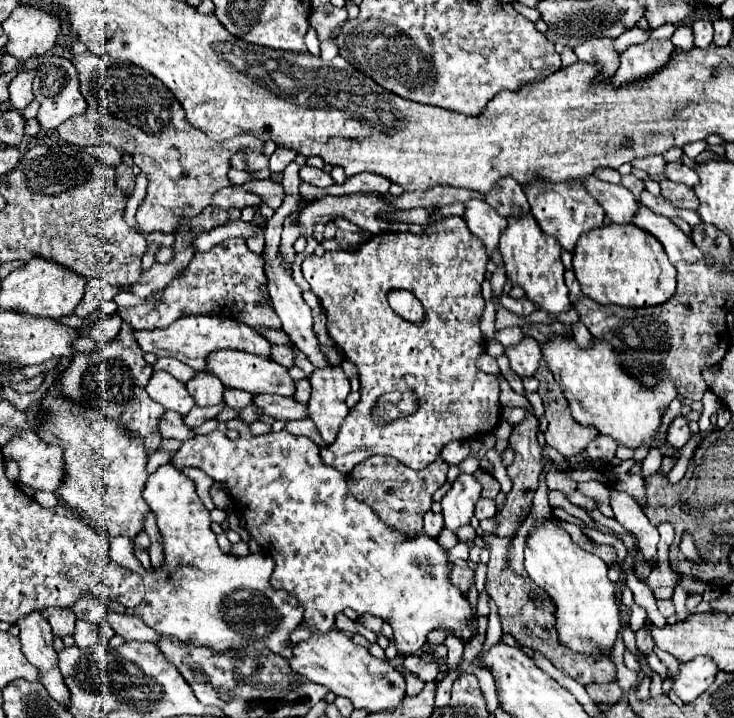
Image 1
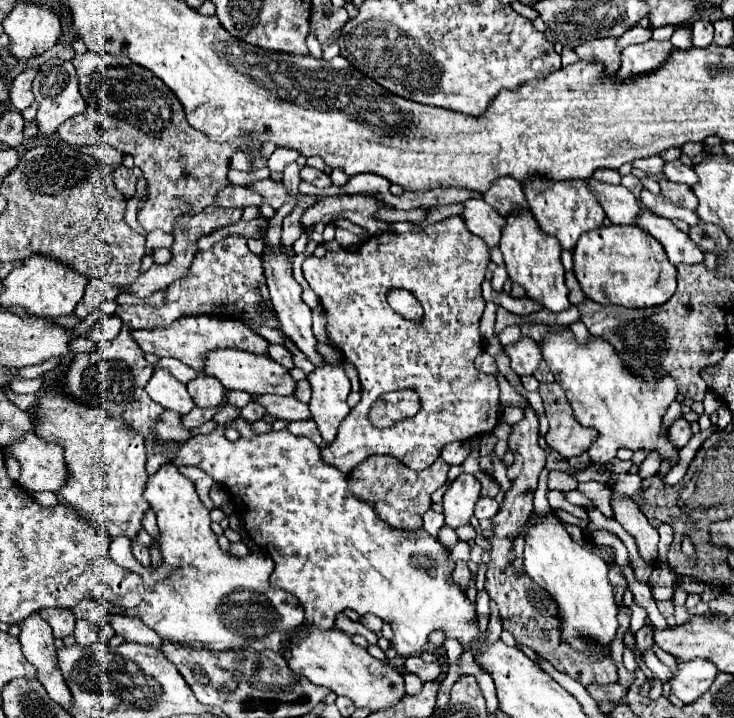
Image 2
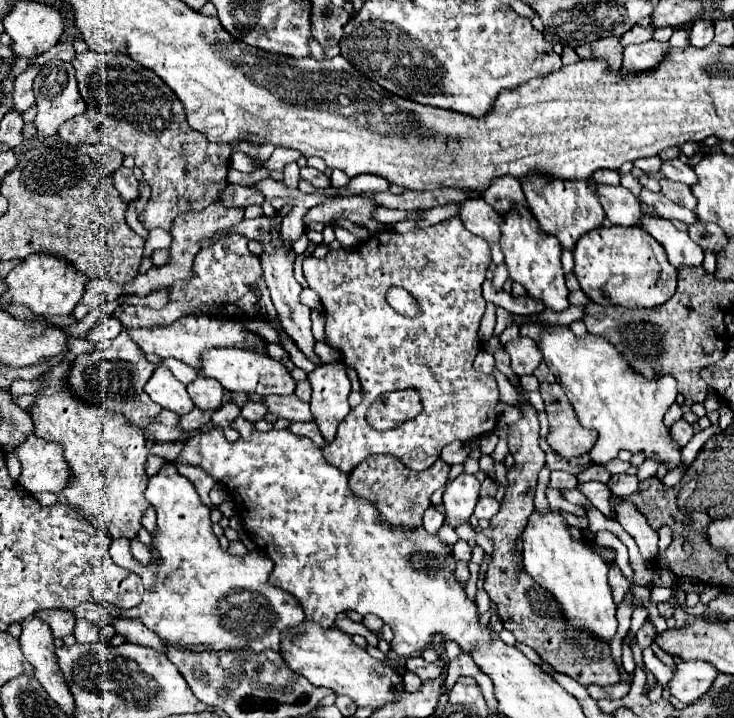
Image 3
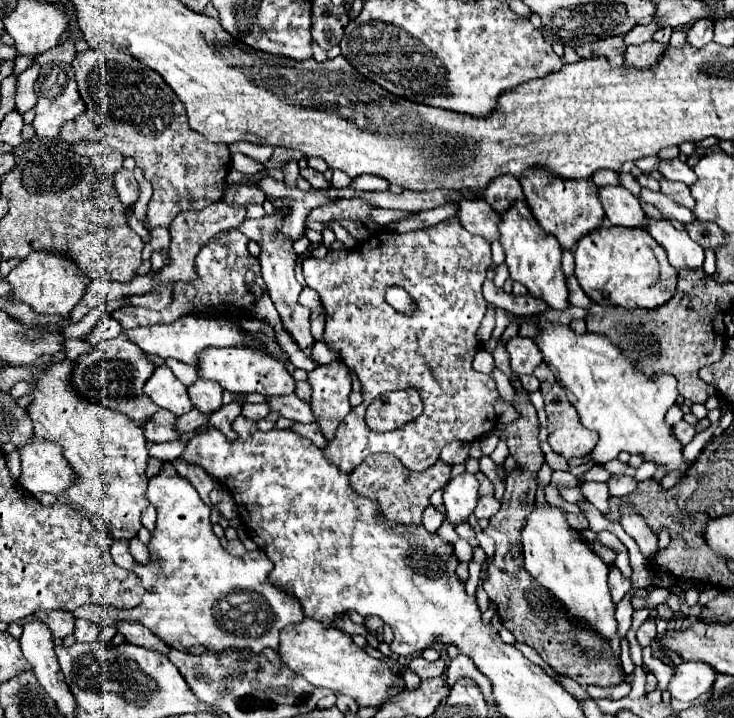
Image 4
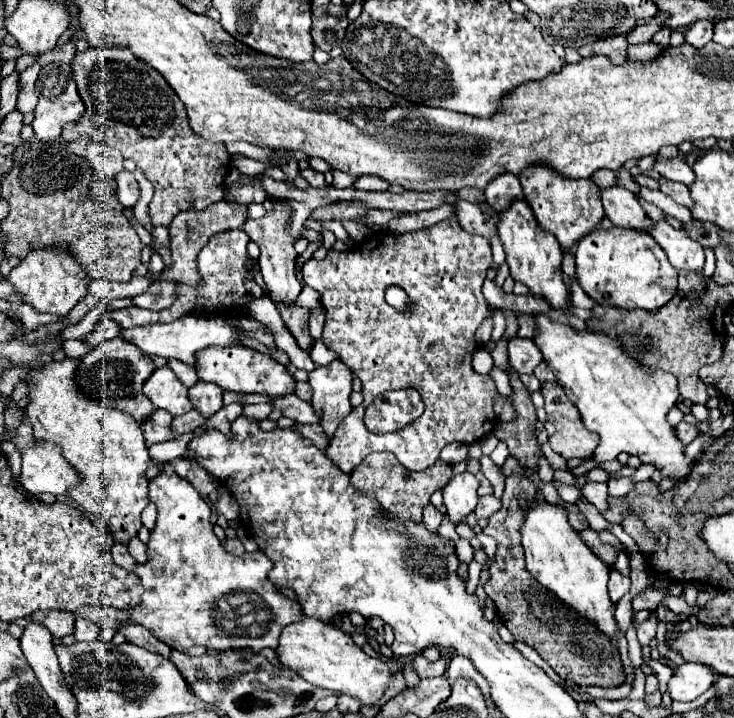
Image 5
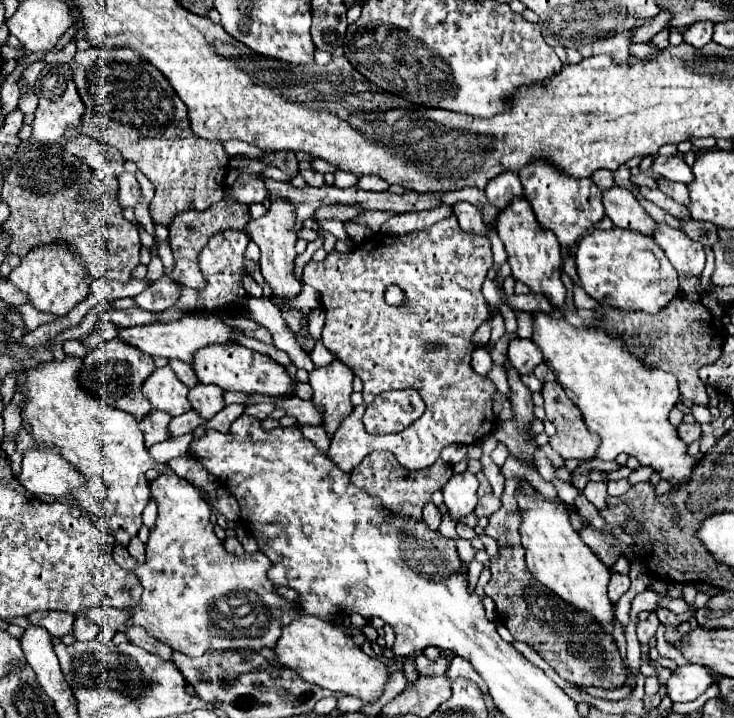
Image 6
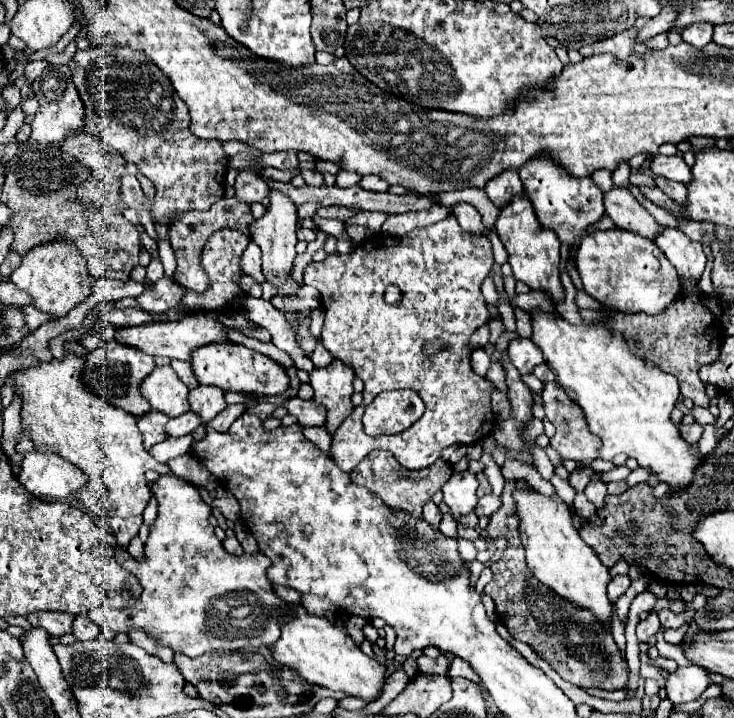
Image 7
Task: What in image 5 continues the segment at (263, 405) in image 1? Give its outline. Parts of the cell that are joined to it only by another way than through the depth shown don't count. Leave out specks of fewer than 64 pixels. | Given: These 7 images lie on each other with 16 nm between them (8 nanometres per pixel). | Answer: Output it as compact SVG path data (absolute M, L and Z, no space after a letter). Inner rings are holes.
M296 394L270 398L270 404L272 404L274 410L280 410L282 416L292 418L292 420L296 420L300 424L314 424L314 422L318 422L318 416L314 414L312 404L300 400Z

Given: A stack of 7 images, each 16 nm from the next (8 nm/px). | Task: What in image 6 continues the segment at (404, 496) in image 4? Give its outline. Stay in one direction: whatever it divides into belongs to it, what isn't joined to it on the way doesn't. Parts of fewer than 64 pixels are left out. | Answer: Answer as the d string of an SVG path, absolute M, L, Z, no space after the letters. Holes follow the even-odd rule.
M372 452L362 460L362 464L358 464L352 470L350 480L354 486L366 490L370 496L376 496L392 516L402 516L404 520L408 518L422 520L422 508L430 502L430 496L450 480L450 476L452 476L452 466L446 464L444 460L436 460L432 468L420 472L408 472L390 452Z

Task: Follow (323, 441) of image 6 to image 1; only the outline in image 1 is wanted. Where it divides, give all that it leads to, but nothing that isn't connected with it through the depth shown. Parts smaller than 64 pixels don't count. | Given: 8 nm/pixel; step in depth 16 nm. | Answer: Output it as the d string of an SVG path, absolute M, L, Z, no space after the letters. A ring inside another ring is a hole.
M309 418L287 421L285 429L291 434L312 438L318 446L322 446L322 438Z

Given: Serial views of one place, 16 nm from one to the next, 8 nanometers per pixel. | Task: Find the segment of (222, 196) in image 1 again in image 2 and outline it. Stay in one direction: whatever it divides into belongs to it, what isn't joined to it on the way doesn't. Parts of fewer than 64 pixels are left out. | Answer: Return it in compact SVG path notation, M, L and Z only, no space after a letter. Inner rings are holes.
M226 186L214 196L214 206L222 208L246 208L246 206L260 206L264 200L256 196L256 192L248 192L244 186Z

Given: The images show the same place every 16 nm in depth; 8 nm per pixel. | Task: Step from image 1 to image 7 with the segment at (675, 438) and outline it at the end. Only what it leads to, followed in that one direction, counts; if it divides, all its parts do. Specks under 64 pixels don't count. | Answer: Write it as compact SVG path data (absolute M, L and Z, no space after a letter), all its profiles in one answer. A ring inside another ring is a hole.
M680 424L680 436L684 436L688 444L698 442L702 436L702 426L700 424Z

